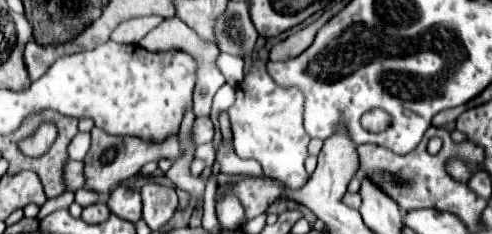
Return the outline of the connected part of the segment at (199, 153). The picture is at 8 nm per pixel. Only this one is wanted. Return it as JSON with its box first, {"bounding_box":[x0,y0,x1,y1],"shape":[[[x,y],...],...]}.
{"bounding_box":[195,143,215,167],"shape":[[[205,143],[205,145],[199,145],[199,147],[195,149],[195,159],[201,159],[201,161],[205,161],[205,165],[207,165],[207,167],[211,167],[211,165],[213,165],[213,161],[215,161],[213,143]]]}

